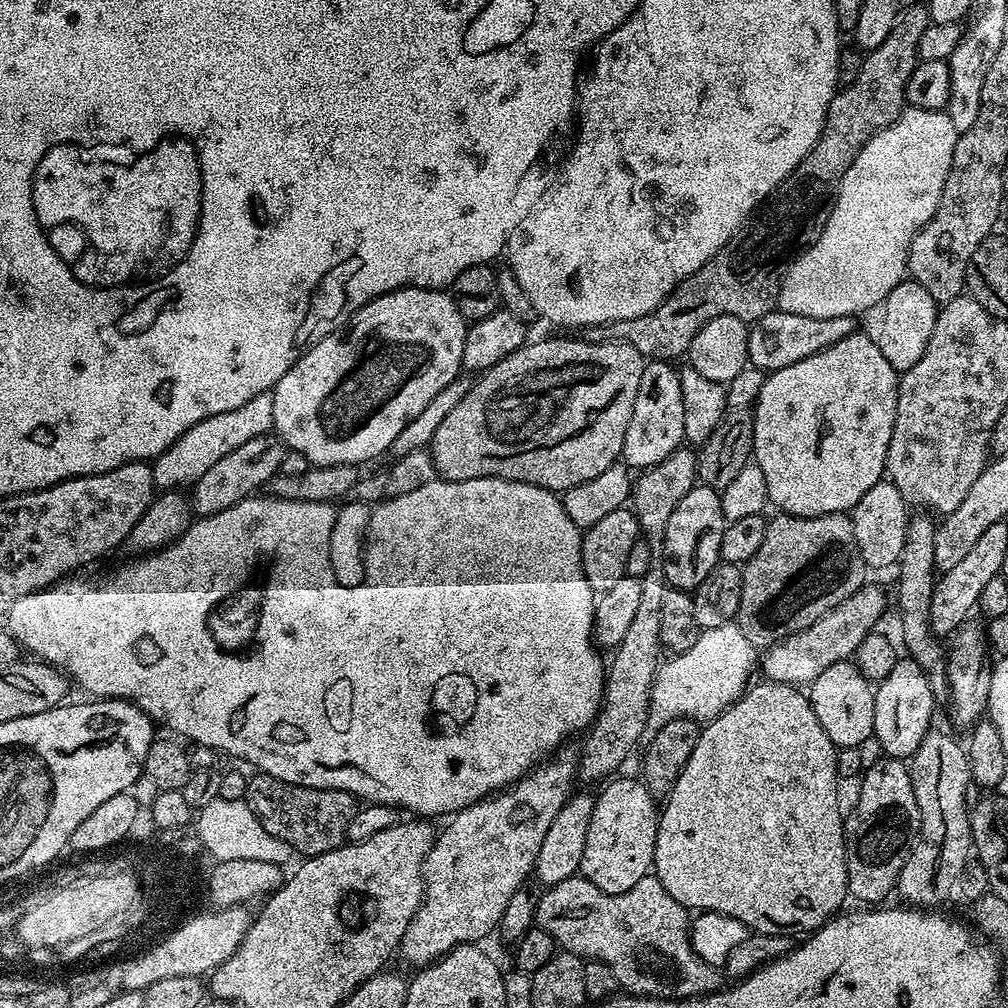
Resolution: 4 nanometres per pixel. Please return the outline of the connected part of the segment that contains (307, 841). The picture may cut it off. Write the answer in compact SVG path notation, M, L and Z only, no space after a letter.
M263 774L253 775L249 779L246 803L258 822L262 822L266 834L286 842L292 847L293 853L300 855L301 852L304 858L326 854L345 843L350 818L354 818L358 807L357 797L348 792L298 786L294 782L282 782L282 778Z

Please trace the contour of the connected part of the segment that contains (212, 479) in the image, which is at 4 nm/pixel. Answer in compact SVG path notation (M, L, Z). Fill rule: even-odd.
M275 434L250 438L250 442L242 442L238 450L230 450L226 458L218 458L202 478L191 485L190 499L192 510L197 517L213 516L222 510L230 510L238 502L255 496L267 485L270 478L274 478L282 466L286 449L283 440Z

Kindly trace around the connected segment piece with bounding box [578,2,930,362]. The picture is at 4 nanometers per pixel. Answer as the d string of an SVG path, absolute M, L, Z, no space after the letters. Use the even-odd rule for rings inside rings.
M917 2L910 6L894 22L894 30L886 34L886 42L882 46L871 49L861 59L858 78L850 82L843 90L837 91L836 97L830 102L826 122L814 150L802 158L802 162L794 169L771 196L764 201L762 207L749 219L748 223L741 226L734 238L702 270L698 270L693 276L687 276L684 281L676 285L676 289L656 307L648 316L639 316L633 320L619 320L613 324L595 324L589 328L579 329L579 339L587 344L610 344L623 342L634 346L648 360L666 360L676 362L676 359L687 353L690 342L706 322L710 322L719 316L733 316L745 322L755 322L764 317L767 312L777 307L780 299L780 282L788 273L788 265L800 255L804 249L820 237L826 222L830 218L830 210L836 201L836 189L840 187L840 179L846 174L850 162L870 142L870 138L880 129L890 126L897 120L906 107L906 89L908 79L916 69L920 60L918 42L922 42L922 34L926 34L930 21L928 9L923 3Z

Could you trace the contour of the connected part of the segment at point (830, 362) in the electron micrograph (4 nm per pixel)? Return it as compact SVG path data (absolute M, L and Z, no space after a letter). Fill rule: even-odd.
M860 330L853 331L852 335L842 338L842 342L834 342L826 350L814 354L810 358L802 358L802 362L794 362L794 366L786 366L777 372L765 375L764 385L758 394L754 407L751 409L754 422L754 446L752 454L754 463L762 470L766 477L766 490L768 491L769 505L779 510L785 516L821 516L822 514L834 514L835 512L848 512L852 510L859 499L872 486L882 480L886 469L886 454L890 446L890 438L894 430L894 418L898 410L898 390L900 389L900 376L886 362L886 357L876 344L871 335L863 336Z

